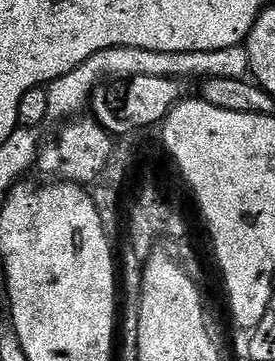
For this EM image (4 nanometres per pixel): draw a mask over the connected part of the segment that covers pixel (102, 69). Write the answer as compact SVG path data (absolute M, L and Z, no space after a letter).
M245 45L229 47L228 49L212 49L211 51L181 51L180 53L168 53L167 51L149 51L139 47L113 47L104 49L84 65L76 65L72 73L64 73L56 81L52 81L46 87L48 93L48 120L51 124L65 124L73 121L87 110L90 102L90 94L96 90L99 83L111 79L131 79L132 77L168 77L191 81L205 81L216 77L236 77L244 79L250 75L250 62L248 61L248 49Z

